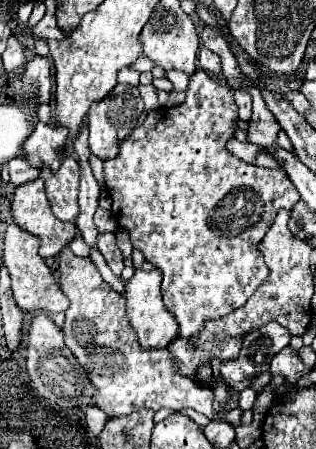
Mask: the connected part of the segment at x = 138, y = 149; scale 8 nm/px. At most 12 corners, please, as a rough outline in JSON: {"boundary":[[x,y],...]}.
{"boundary":[[197,69],[103,161],[181,337],[245,305],[297,189]]}

